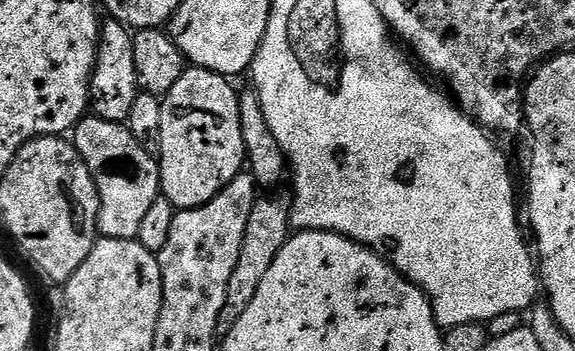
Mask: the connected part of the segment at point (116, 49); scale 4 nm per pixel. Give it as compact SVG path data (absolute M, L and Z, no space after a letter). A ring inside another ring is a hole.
M105 17L100 24L100 43L96 46L96 63L92 69L92 82L88 86L88 101L93 115L102 120L110 120L121 124L127 123L130 108L134 108L136 95L141 93L138 84L138 72L134 72L134 40L133 31L123 26L117 18Z

